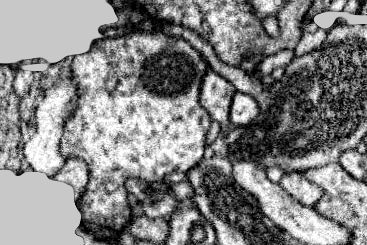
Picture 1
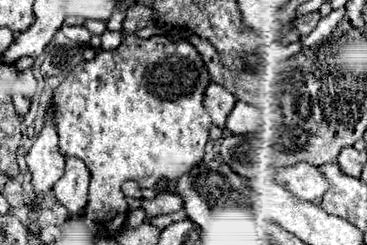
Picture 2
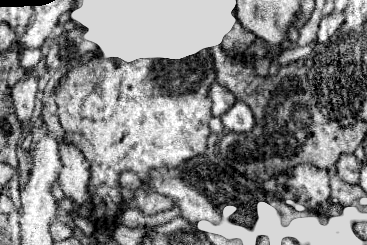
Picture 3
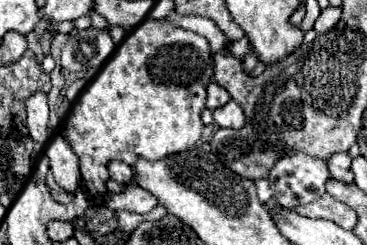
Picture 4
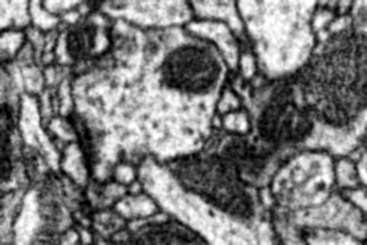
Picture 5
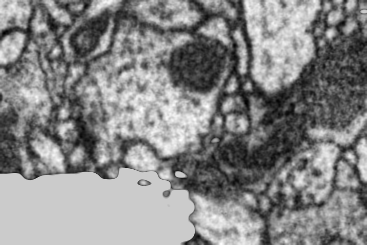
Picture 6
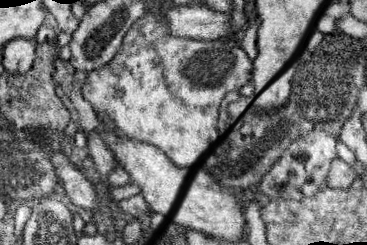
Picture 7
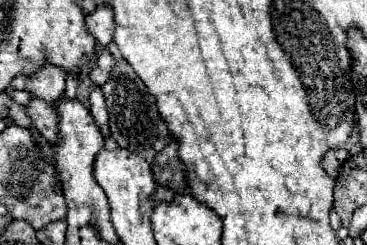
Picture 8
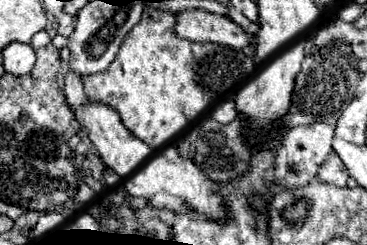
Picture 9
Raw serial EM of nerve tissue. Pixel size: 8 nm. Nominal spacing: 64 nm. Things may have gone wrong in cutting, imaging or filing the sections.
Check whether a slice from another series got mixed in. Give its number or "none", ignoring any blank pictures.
8

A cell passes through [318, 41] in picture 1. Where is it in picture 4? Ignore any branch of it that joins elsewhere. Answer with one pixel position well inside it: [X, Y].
[332, 16]

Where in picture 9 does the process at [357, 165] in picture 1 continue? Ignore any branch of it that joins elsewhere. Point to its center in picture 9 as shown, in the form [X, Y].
[333, 171]

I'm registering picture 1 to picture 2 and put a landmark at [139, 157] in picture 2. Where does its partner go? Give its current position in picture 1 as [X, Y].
[139, 152]

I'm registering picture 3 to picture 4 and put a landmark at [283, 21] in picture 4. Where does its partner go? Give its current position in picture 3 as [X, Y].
[290, 26]

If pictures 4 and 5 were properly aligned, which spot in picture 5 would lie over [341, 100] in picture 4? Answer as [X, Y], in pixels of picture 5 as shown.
[351, 106]

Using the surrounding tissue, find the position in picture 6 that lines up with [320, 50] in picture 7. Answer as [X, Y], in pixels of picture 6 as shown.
[332, 58]

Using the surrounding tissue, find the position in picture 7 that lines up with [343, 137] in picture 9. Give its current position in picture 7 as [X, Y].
[346, 145]

